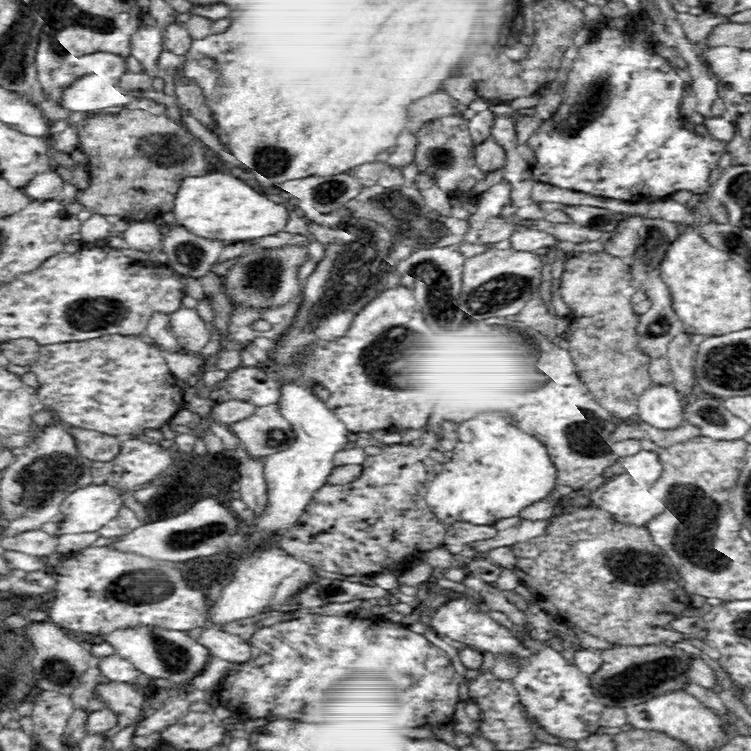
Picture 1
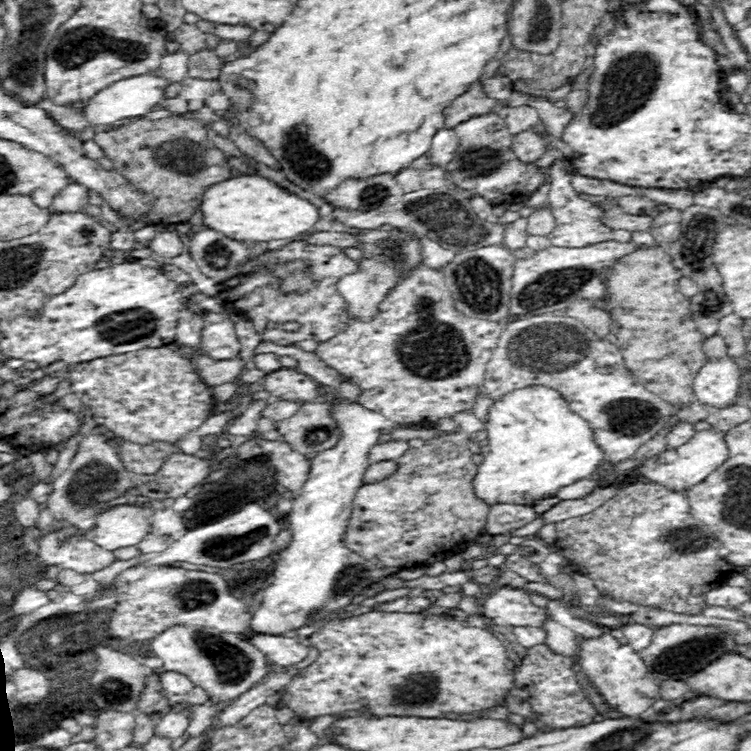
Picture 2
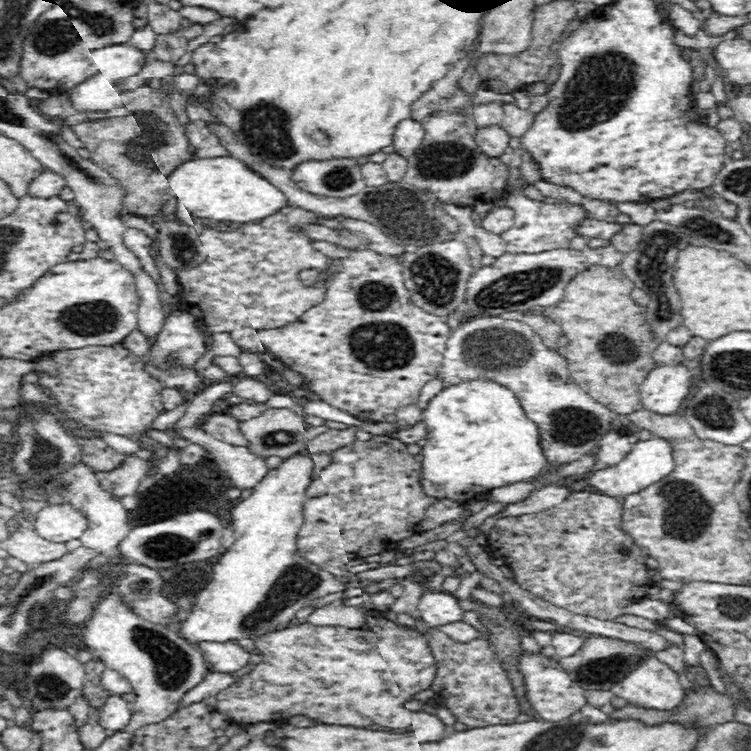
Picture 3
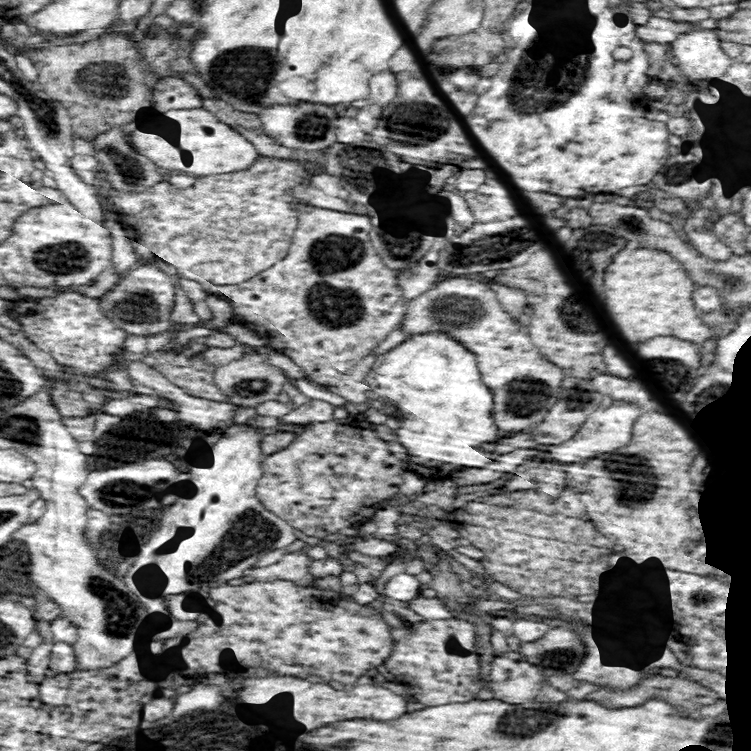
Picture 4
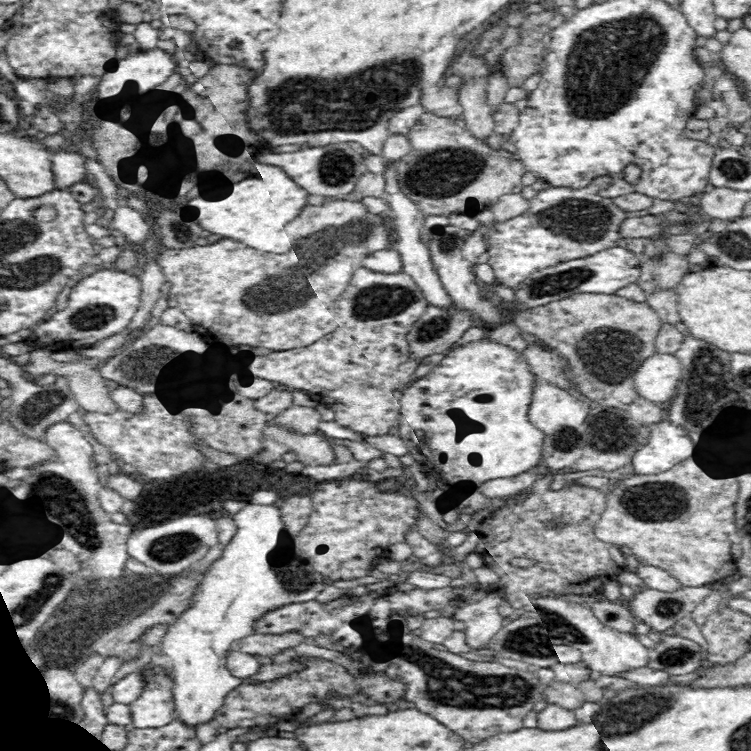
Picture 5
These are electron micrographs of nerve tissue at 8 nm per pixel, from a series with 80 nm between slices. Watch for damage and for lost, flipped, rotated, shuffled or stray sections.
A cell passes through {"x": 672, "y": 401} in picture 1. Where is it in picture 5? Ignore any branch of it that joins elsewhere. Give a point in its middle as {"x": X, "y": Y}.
{"x": 657, "y": 379}

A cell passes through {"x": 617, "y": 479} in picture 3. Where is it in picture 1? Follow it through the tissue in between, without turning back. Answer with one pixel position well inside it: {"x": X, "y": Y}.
{"x": 634, "y": 498}

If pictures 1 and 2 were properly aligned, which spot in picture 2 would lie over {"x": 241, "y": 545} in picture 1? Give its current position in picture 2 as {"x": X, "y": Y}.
{"x": 289, "y": 545}

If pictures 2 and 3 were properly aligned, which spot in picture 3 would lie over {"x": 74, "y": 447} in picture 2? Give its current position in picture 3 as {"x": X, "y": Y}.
{"x": 29, "y": 434}

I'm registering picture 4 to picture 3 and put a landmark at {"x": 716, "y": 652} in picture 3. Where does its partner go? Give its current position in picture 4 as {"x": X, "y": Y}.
{"x": 683, "y": 643}

